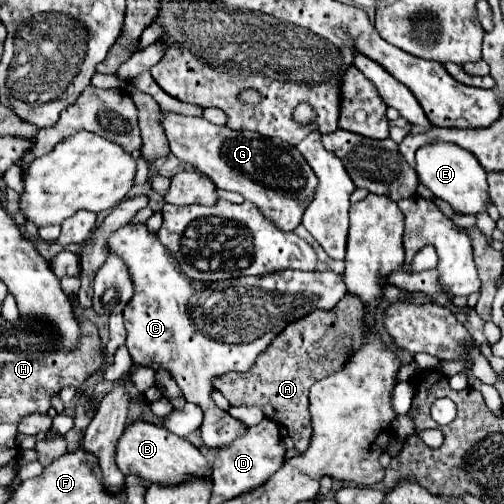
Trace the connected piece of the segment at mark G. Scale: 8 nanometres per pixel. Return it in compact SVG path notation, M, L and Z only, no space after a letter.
M161 112L159 122L171 152L197 172L209 176L217 188L241 194L283 232L291 232L301 224L301 216L313 198L317 176L295 146L255 132L229 130L227 126L211 124L199 116Z

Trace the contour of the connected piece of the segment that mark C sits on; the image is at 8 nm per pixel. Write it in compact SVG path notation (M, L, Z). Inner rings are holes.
M127 224L119 230L115 230L109 236L107 252L119 254L123 258L123 262L127 262L127 266L131 270L131 280L135 282L135 294L133 294L131 302L127 302L125 312L123 312L125 314L125 328L127 328L127 348L129 348L133 362L143 364L143 366L151 366L151 368L165 368L173 374L175 382L183 390L185 400L198 404L203 410L201 438L203 438L205 446L209 446L209 448L227 446L235 438L241 438L245 434L243 422L231 418L225 410L219 409L212 401L211 382L213 382L213 378L227 374L227 372L233 372L233 370L235 372L251 370L257 356L263 350L267 350L271 340L277 334L281 334L291 320L295 320L297 316L301 318L315 308L331 310L347 292L341 274L319 272L319 270L315 270L315 272L281 270L275 274L243 276L237 280L225 280L225 282L213 282L213 284L195 282L179 270L175 258L157 240L157 236L147 230L145 224ZM205 290L211 290L213 298L203 298L201 294Z

